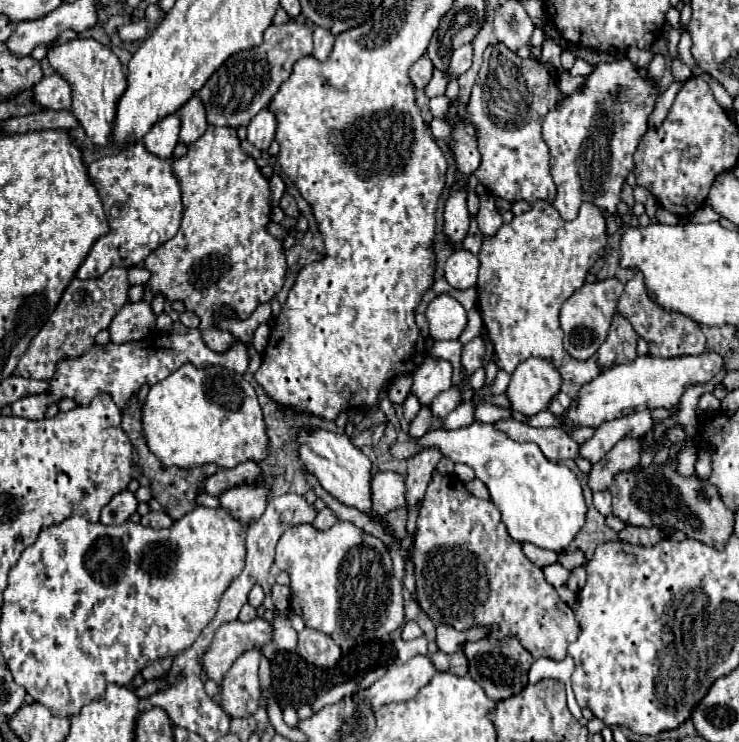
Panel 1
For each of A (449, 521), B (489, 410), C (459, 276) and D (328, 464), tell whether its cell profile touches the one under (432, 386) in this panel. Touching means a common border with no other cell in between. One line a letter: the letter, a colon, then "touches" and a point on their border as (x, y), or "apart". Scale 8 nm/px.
A: apart
B: apart
C: apart
D: apart

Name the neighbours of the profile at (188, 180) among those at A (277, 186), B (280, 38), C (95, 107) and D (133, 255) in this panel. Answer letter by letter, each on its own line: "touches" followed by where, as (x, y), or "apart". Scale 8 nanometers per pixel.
A: touches (271, 191)
B: touches (223, 126)
C: apart
D: touches (182, 212)

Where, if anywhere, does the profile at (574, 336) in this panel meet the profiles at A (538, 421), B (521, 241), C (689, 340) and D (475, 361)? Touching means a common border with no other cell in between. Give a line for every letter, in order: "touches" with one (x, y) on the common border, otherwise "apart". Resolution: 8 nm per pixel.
A: apart
B: touches (559, 318)
C: touches (618, 298)
D: apart

